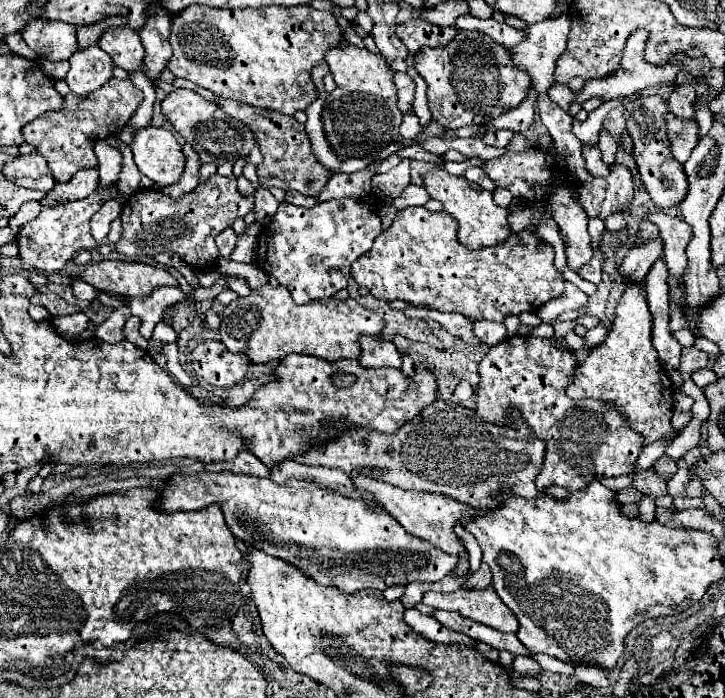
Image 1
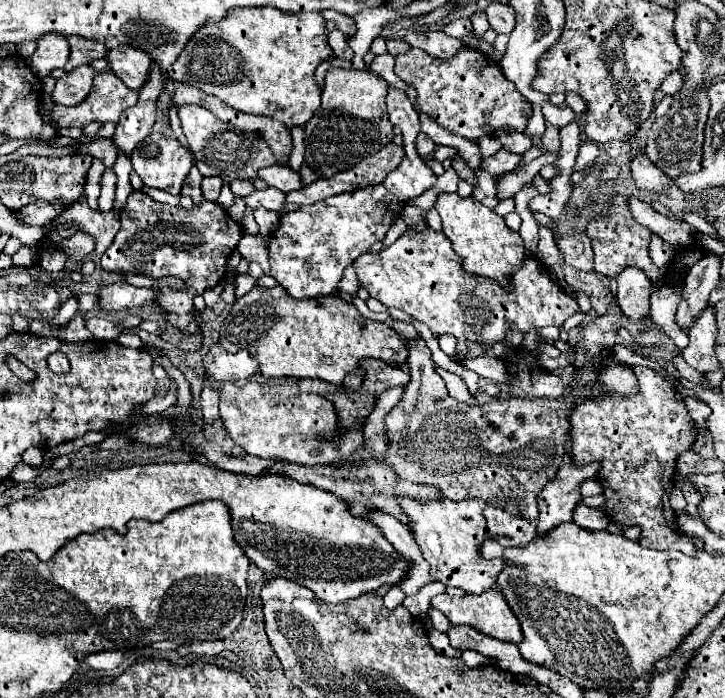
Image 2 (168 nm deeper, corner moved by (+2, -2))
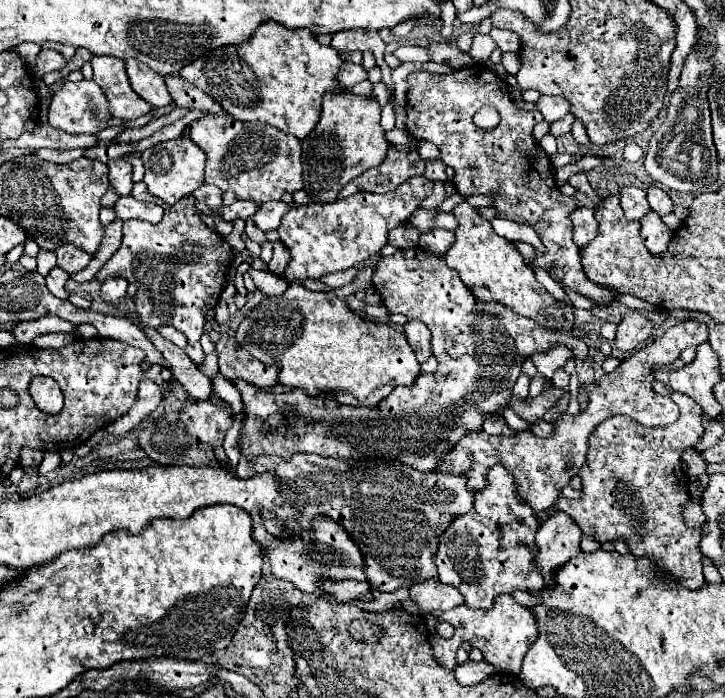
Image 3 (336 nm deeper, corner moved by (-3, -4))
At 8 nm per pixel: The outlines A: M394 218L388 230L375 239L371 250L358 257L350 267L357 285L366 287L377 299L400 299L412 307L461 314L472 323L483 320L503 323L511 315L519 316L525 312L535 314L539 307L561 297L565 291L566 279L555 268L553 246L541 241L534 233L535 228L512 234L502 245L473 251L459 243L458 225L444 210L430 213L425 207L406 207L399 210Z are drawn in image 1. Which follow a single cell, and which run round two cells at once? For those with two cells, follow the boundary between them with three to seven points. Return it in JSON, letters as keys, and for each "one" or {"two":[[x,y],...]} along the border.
{"A":"one"}

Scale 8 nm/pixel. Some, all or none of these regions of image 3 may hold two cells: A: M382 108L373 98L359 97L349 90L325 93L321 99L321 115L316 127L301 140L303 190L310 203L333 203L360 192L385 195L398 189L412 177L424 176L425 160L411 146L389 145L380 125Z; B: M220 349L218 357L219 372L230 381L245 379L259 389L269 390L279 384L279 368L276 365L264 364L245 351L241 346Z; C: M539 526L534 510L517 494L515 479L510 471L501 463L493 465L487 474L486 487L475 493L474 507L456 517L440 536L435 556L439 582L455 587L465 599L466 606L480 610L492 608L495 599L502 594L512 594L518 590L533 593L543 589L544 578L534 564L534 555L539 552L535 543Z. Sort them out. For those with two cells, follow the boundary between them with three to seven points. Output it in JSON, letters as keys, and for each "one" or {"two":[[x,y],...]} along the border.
{"A":{"two":[[389,145],[381,161],[376,166],[364,170],[350,180],[338,192],[339,197]]},"B":"one","C":"one"}

